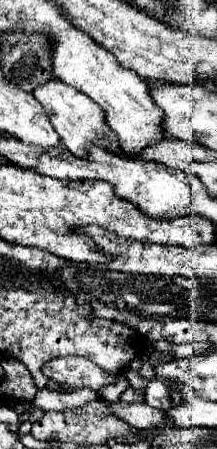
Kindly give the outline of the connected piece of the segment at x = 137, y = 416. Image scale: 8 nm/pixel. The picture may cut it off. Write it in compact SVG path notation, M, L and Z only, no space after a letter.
M112 403L112 411L134 425L136 429L150 429L154 425L168 425L168 417L164 411L152 409L148 403Z

